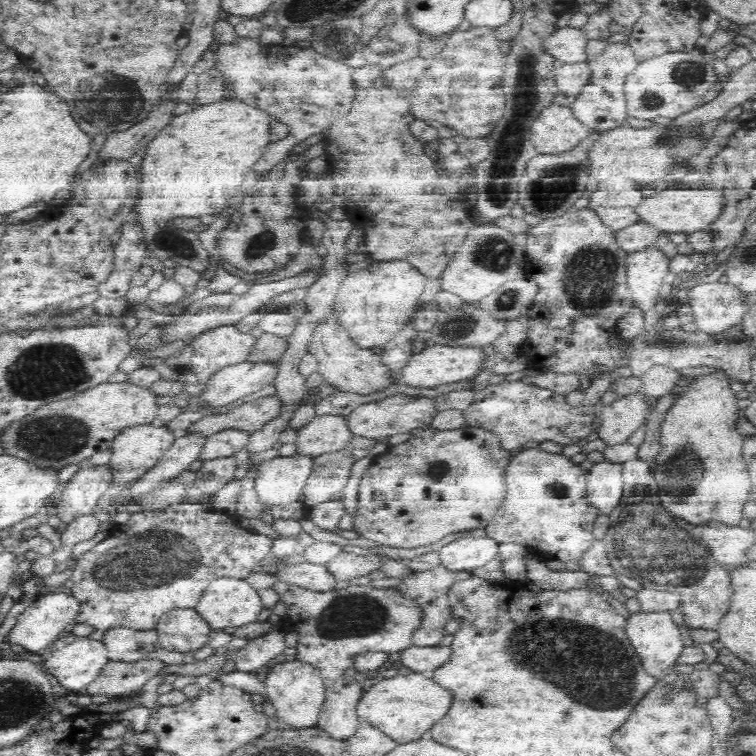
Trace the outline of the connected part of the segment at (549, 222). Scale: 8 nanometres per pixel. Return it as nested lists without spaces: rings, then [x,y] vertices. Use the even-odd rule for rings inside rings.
[[[569,209],[563,216],[542,219],[534,228],[529,228],[524,246],[525,258],[536,268],[534,282],[538,286],[528,312],[528,338],[523,342],[518,355],[527,359],[528,368],[537,371],[579,374],[580,384],[576,392],[585,392],[594,380],[614,372],[616,368],[630,366],[633,345],[624,340],[618,330],[618,320],[622,320],[635,306],[632,293],[627,285],[627,254],[614,243],[613,231],[602,225],[598,216],[590,210]]]

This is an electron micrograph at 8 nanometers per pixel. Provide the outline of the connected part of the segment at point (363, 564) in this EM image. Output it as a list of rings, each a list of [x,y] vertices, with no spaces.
[[[342,552],[324,565],[328,573],[338,581],[350,581],[352,578],[367,576],[379,570],[381,560],[377,556],[359,556],[356,553]]]

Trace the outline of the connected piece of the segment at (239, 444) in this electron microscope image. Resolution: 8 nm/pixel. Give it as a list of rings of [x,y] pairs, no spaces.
[[[236,430],[222,431],[207,436],[202,444],[202,450],[198,454],[198,460],[206,462],[224,456],[232,456],[249,442],[249,436]]]

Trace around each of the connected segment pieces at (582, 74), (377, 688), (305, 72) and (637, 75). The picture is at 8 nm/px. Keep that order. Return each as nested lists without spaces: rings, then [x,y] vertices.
[[[588,60],[572,64],[563,63],[555,70],[555,80],[558,91],[572,100],[578,97],[589,84],[592,77]]]
[[[414,671],[406,676],[398,673],[394,678],[383,678],[368,692],[362,693],[358,704],[354,706],[360,722],[378,728],[386,736],[394,738],[398,744],[420,738],[424,732],[430,730],[432,724],[438,722],[438,718],[446,714],[448,708],[450,708],[450,694],[432,680]]]
[[[237,38],[236,42],[233,42],[232,44],[219,45],[214,54],[217,58],[215,69],[221,72],[226,87],[229,90],[234,90],[234,93],[236,93],[236,97],[242,99],[244,103],[254,104],[254,106],[260,107],[270,112],[270,114],[274,115],[274,119],[283,122],[290,127],[290,136],[284,140],[271,143],[267,147],[266,152],[264,152],[264,155],[262,155],[261,158],[258,159],[258,162],[255,162],[253,164],[252,170],[254,170],[254,172],[257,172],[257,174],[261,177],[263,177],[264,174],[268,173],[271,168],[274,168],[276,164],[282,162],[282,160],[284,160],[288,155],[291,155],[291,151],[296,145],[301,144],[305,139],[311,137],[312,134],[316,134],[316,132],[322,133],[324,129],[329,128],[329,126],[332,126],[336,121],[342,120],[342,118],[346,116],[347,112],[350,111],[350,108],[352,107],[355,96],[354,90],[357,90],[354,87],[352,78],[350,78],[350,76],[352,76],[353,74],[354,68],[347,66],[347,64],[343,63],[342,61],[337,61],[328,57],[324,57],[321,54],[318,54],[318,52],[316,52],[314,49],[307,47],[305,44],[298,44],[290,47],[285,47],[282,44],[261,45],[257,39],[255,40]]]
[[[696,48],[689,53],[668,53],[638,63],[638,67],[628,75],[626,82],[624,82],[628,117],[650,121],[658,117],[674,119],[680,114],[685,114],[701,106],[704,102],[703,97],[711,85],[719,82],[711,60],[702,57],[702,55],[703,53],[700,53]]]

